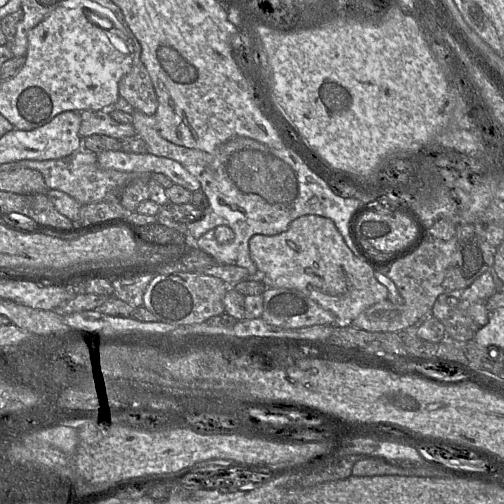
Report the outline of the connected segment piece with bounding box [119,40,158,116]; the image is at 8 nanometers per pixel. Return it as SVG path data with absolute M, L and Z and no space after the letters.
M134 40L131 70L119 82L119 94L135 110L149 116L156 114L158 98L150 75L141 61L141 45L138 40Z

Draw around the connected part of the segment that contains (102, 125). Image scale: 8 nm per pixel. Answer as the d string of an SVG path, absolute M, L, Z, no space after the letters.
M108 110L77 111L81 114L80 135L84 139L94 134L103 134L116 139L136 135L133 124L115 121Z

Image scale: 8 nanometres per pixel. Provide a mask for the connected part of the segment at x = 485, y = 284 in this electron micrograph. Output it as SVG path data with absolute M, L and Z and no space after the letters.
M487 271L467 288L445 291L438 296L432 307L432 316L443 325L448 337L457 342L467 342L488 323L487 301L495 293L496 285L491 273Z

